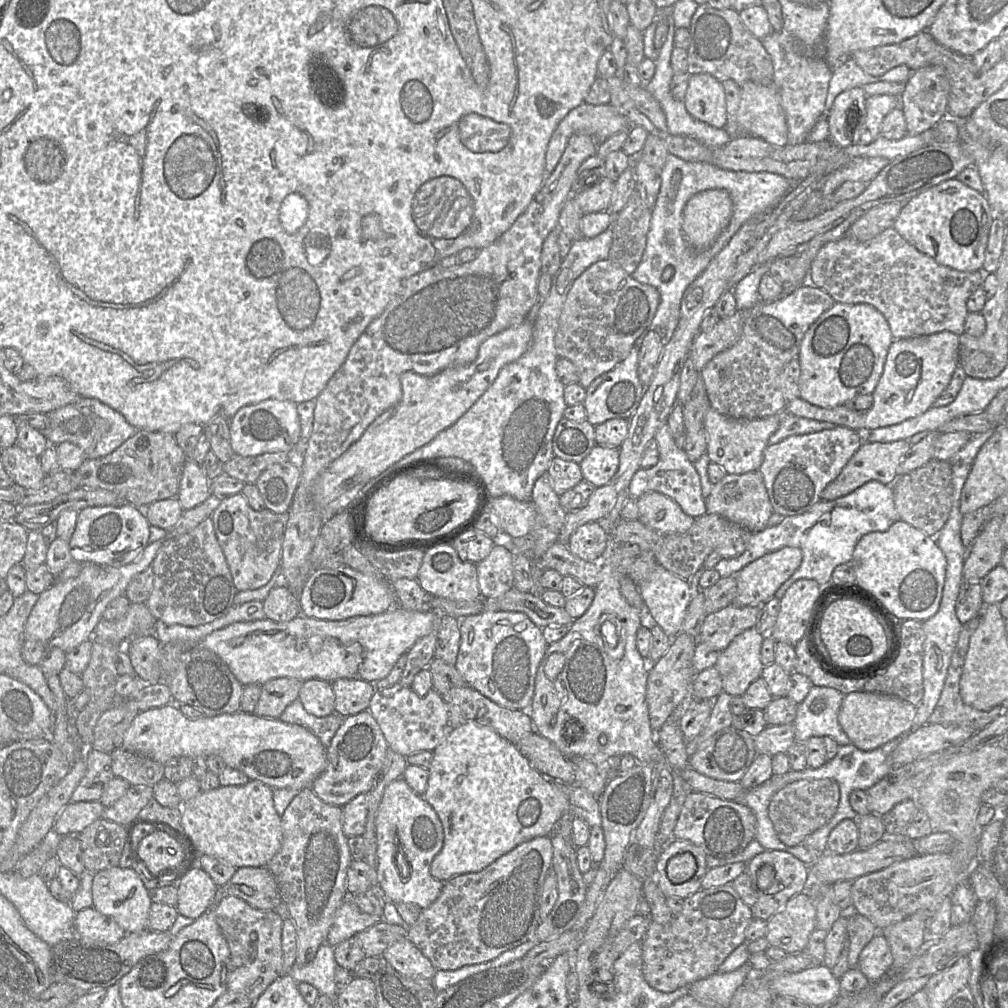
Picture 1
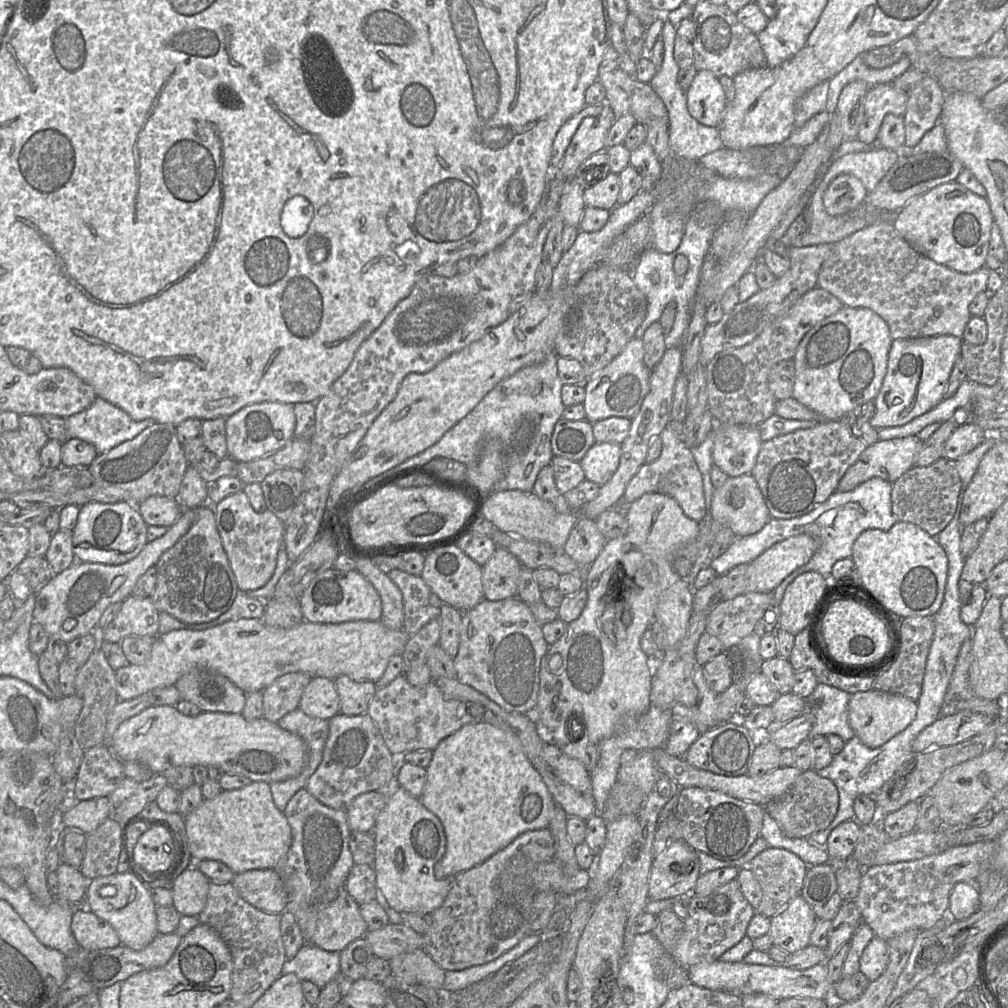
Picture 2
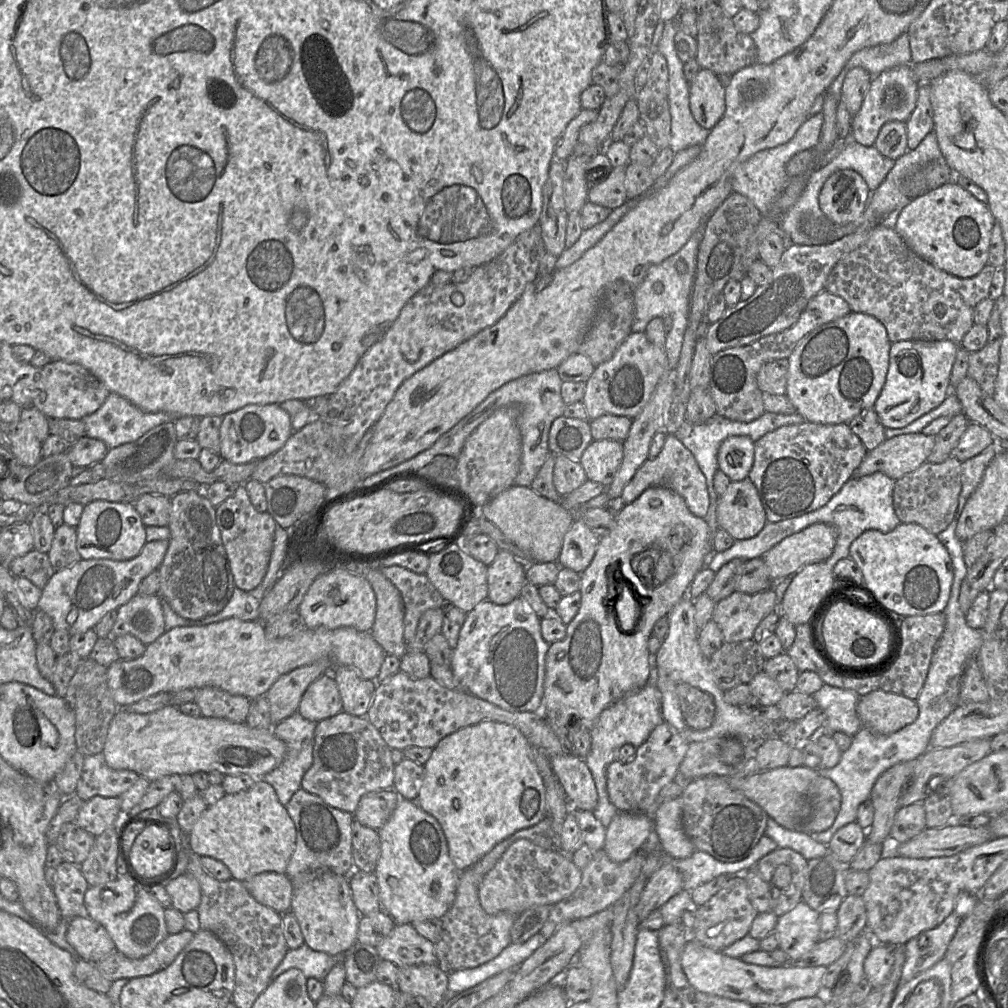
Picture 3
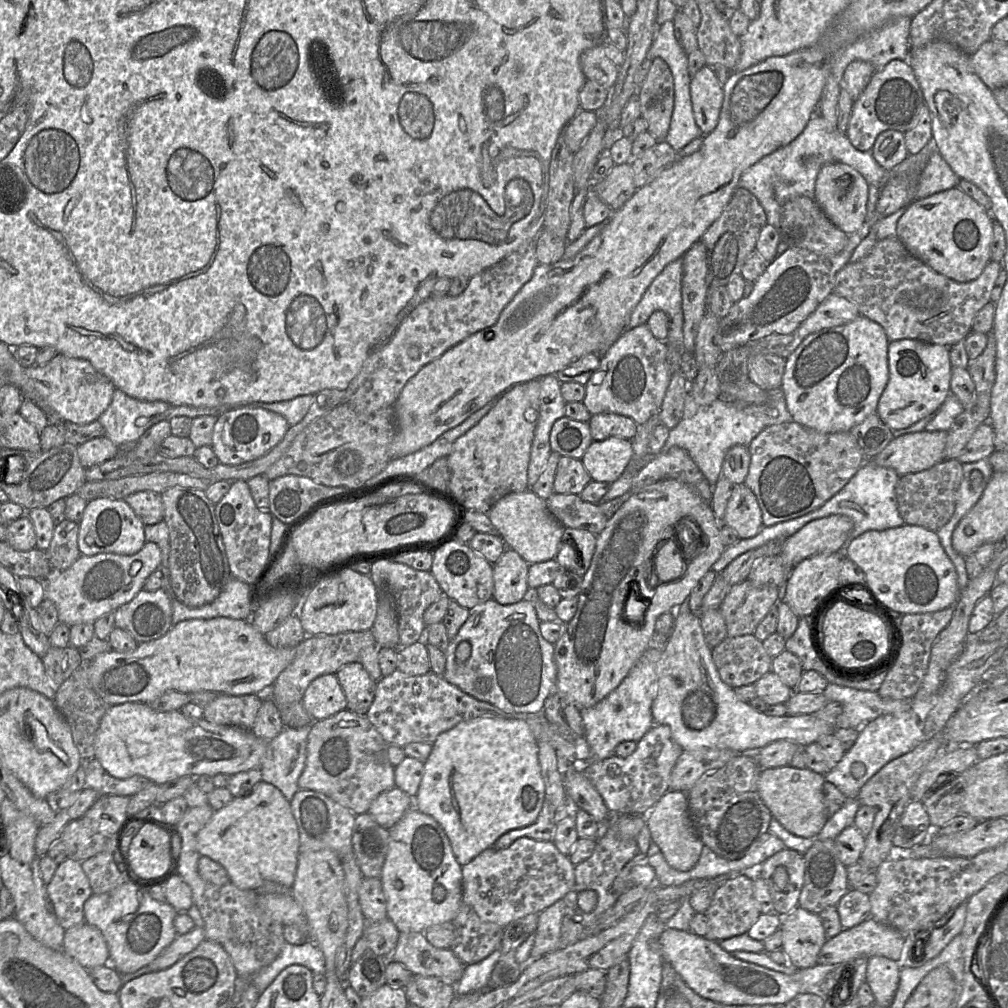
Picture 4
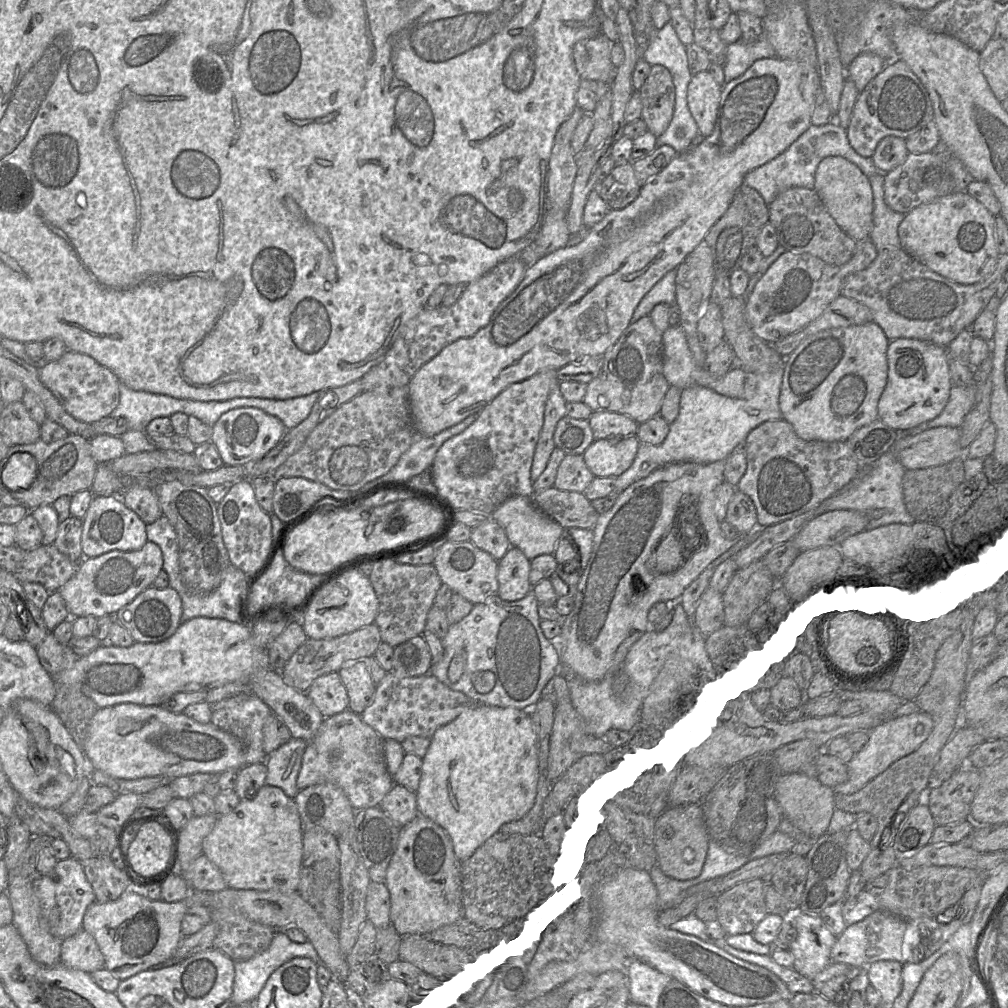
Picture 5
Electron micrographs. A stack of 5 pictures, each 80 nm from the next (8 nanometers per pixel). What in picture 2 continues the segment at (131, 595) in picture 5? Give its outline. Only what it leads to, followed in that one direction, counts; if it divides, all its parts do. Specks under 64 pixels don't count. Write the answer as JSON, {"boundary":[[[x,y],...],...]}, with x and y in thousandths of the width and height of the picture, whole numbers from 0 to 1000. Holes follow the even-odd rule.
{"boundary":[[[182,505],[165,530],[146,538],[133,555],[123,560],[108,561],[75,557],[65,565],[55,569],[36,589],[33,617],[41,619],[50,634],[58,634],[65,638],[76,632],[95,627],[97,616],[104,604],[109,599],[122,597],[128,590],[131,590],[136,575],[150,562],[154,562],[160,551],[186,529],[194,514],[195,505]]]}

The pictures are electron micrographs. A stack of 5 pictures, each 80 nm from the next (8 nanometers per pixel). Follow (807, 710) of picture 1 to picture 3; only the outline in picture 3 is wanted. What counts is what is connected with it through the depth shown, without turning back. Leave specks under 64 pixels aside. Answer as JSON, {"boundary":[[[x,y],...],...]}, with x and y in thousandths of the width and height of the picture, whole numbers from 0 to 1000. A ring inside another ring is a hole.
{"boundary":[[[817,679],[807,691],[811,702],[819,710],[818,722],[815,726],[836,726],[847,731],[856,721],[849,707],[853,690],[847,686]]]}

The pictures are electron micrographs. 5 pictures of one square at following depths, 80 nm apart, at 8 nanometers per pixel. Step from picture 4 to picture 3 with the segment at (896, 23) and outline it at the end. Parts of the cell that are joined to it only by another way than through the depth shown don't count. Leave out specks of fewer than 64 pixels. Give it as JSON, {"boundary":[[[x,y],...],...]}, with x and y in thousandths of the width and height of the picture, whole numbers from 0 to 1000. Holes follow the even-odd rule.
{"boundary":[[[897,32],[885,42],[859,47],[848,52],[819,91],[833,99],[838,75],[848,66],[857,67],[864,76],[867,76],[877,69],[901,63],[905,63],[904,50],[901,32]]]}

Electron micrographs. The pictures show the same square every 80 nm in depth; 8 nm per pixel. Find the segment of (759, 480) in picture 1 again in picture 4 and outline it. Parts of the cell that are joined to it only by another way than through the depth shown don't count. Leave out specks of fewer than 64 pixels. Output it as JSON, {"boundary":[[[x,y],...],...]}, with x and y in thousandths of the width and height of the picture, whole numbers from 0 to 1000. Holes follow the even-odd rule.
{"boundary":[[[738,479],[729,481],[715,520],[725,523],[733,535],[750,532],[756,525],[756,507],[747,487]]]}

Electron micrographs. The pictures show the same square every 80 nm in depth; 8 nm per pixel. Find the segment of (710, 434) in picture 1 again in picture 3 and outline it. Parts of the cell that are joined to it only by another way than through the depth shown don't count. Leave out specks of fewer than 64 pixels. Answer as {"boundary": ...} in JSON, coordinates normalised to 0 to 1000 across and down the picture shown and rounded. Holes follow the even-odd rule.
{"boundary":[[[723,433],[714,441],[711,451],[712,463],[725,477],[742,473],[749,450],[749,438],[742,433]]]}

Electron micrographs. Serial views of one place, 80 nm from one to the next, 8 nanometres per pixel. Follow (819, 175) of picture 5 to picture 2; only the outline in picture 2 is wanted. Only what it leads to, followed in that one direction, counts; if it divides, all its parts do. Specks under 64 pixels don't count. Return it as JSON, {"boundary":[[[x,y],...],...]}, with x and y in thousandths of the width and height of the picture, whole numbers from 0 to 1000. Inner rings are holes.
{"boundary":[[[843,173],[830,175],[816,192],[816,203],[823,214],[853,207],[860,193],[855,181]]]}

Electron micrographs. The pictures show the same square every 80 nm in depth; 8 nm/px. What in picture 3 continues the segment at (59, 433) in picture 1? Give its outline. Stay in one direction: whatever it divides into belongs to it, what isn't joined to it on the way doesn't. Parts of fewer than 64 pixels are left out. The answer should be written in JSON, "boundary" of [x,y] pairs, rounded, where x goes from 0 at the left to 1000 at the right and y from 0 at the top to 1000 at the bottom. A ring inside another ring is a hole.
{"boundary":[[[109,389],[96,408],[80,415],[80,417],[84,422],[84,433],[102,438],[108,446],[136,437],[150,425],[170,418],[170,413],[164,409],[142,409],[123,394]]]}

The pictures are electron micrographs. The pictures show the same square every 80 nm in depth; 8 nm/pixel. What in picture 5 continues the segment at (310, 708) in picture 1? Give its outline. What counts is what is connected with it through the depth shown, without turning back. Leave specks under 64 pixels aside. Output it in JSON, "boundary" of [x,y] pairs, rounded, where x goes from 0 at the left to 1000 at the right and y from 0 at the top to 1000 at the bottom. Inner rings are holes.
{"boundary":[[[335,667],[314,672],[304,688],[322,712],[346,703],[344,685]]]}

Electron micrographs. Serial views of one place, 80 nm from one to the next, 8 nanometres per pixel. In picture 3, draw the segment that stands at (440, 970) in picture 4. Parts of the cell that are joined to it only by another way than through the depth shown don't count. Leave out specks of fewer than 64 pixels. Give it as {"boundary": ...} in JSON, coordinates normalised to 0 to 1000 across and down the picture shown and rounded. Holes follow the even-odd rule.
{"boundary":[[[393,917],[372,940],[378,951],[403,959],[419,956],[435,958],[431,939],[408,917]]]}

